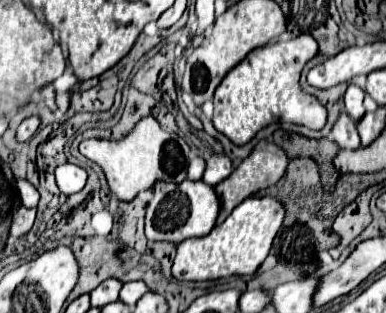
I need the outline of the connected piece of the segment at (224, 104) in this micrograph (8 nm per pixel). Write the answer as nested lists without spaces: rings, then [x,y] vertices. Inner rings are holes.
[[[299,35],[291,41],[277,41],[273,45],[251,51],[237,67],[225,75],[215,91],[215,129],[229,137],[235,145],[249,143],[257,131],[273,121],[289,121],[309,129],[323,129],[327,123],[327,109],[313,95],[303,93],[299,85],[301,69],[315,55],[317,41],[313,35]]]

